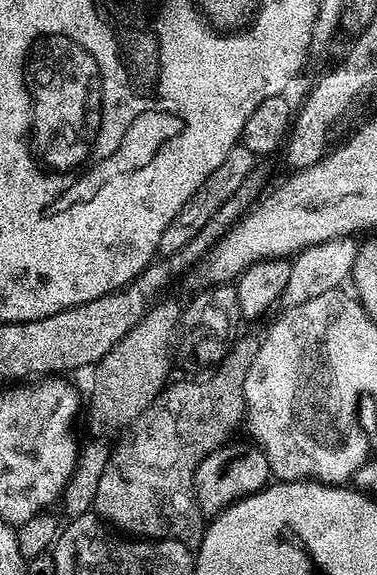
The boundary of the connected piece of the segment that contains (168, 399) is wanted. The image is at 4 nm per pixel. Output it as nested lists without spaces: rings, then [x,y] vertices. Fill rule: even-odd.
[[[258,335],[251,336],[248,340],[243,338],[236,339],[231,347],[227,349],[227,354],[222,361],[214,369],[215,372],[208,380],[183,380],[180,384],[174,382],[168,383],[159,396],[147,407],[142,414],[136,418],[133,425],[135,436],[127,436],[116,447],[111,454],[111,460],[105,466],[105,470],[101,474],[101,482],[97,485],[97,498],[95,499],[94,511],[100,520],[108,525],[114,526],[120,533],[130,534],[135,538],[150,538],[152,540],[179,540],[188,549],[198,549],[199,544],[203,540],[204,521],[197,518],[199,513],[198,502],[195,500],[194,494],[194,472],[207,455],[213,454],[215,450],[228,443],[235,435],[235,427],[242,425],[245,420],[245,405],[243,402],[243,387],[245,386],[245,374],[249,374],[249,366],[253,366],[253,358],[257,358],[257,350],[259,349],[260,337]]]

